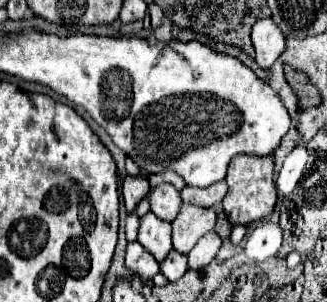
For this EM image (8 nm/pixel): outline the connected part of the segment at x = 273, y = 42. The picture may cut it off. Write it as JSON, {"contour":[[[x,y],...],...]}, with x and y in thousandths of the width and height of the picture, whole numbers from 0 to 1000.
{"contour":[[[798,60],[774,79],[768,132],[780,159],[780,205],[798,225],[829,225],[872,166],[872,119],[829,60]]]}

